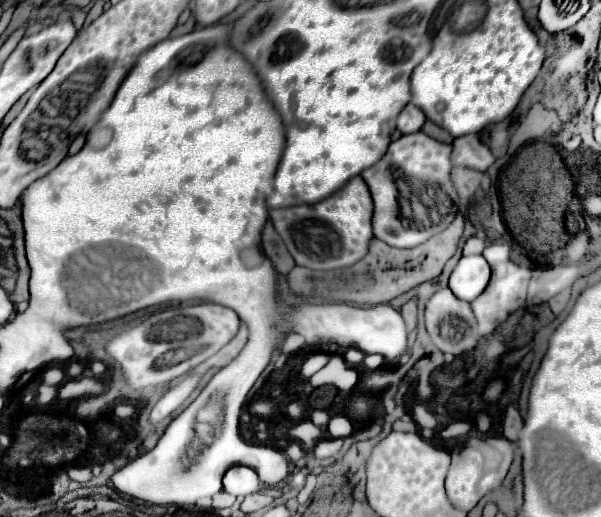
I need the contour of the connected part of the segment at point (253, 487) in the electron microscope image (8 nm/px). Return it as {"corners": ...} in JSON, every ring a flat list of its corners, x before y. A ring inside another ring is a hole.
{"corners":[[233,466,223,476,223,488,229,494,253,494,259,492,261,484,257,480,255,470,247,466]]}

